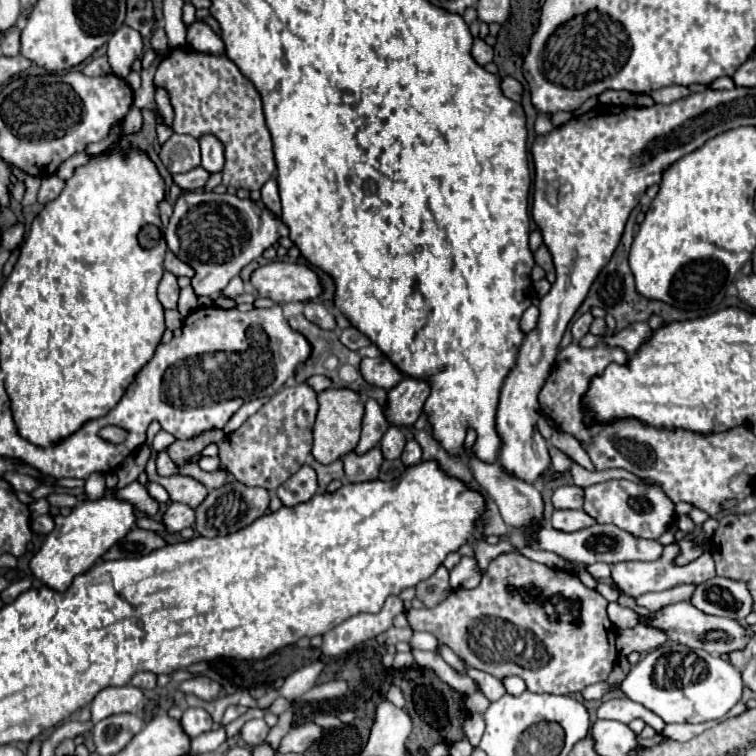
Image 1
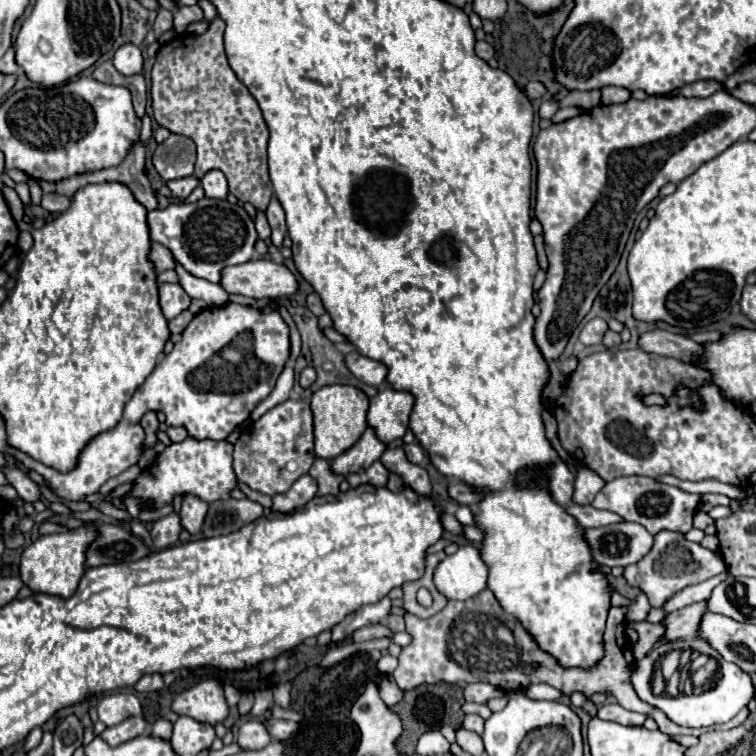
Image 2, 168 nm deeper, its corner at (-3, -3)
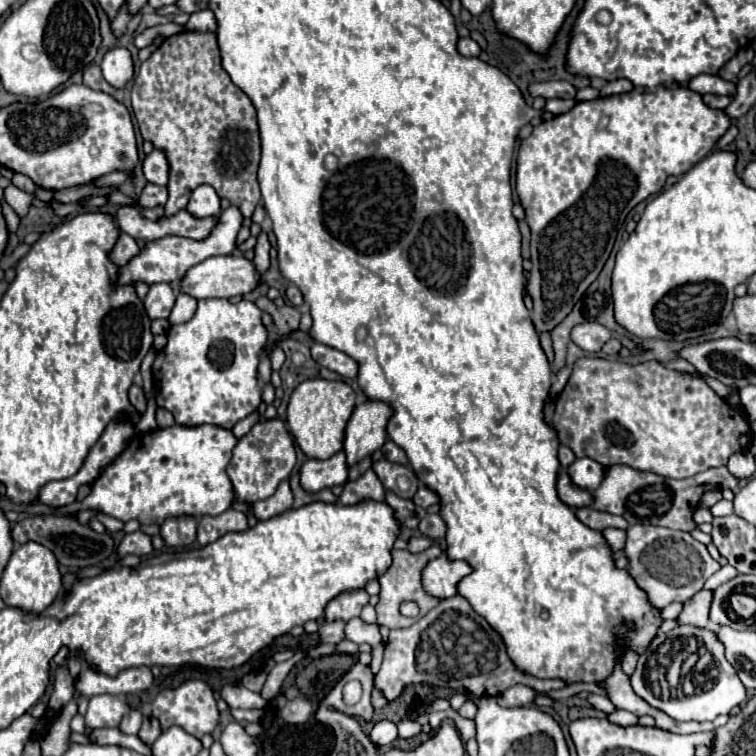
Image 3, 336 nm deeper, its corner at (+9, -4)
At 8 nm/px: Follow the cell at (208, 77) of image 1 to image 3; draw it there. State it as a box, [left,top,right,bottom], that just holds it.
[132,31,261,217]

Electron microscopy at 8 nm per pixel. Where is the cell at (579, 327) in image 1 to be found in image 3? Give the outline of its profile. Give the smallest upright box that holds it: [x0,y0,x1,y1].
[570,323,612,351]

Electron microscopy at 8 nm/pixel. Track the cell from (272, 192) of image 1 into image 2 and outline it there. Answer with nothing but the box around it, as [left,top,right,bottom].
[266,198,286,248]

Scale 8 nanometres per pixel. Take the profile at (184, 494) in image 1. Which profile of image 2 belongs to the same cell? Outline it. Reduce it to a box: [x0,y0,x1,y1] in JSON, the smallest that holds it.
[180,496,208,536]

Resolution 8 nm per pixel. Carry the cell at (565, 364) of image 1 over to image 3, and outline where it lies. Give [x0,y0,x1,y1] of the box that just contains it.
[552,357,746,479]

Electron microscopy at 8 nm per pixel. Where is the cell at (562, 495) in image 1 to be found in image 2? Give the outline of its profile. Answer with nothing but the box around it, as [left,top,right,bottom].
[574,466,604,504]

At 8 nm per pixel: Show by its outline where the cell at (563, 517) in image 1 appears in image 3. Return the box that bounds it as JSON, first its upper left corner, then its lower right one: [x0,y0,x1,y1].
[574,507,628,529]

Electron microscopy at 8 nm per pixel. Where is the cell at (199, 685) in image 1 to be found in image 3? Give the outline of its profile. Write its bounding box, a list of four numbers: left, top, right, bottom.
[152,679,220,737]

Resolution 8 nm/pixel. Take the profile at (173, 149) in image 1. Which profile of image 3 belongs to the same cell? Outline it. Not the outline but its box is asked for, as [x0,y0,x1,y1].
[142,149,170,185]

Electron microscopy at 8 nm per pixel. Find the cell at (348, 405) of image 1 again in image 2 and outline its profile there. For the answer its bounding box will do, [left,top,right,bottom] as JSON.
[310,384,370,460]

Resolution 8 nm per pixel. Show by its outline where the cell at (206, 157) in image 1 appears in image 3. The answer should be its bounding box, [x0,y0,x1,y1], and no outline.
[188,185,220,217]

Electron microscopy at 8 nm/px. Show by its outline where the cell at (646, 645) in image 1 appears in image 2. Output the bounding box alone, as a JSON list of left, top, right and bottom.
[662,600,708,642]

